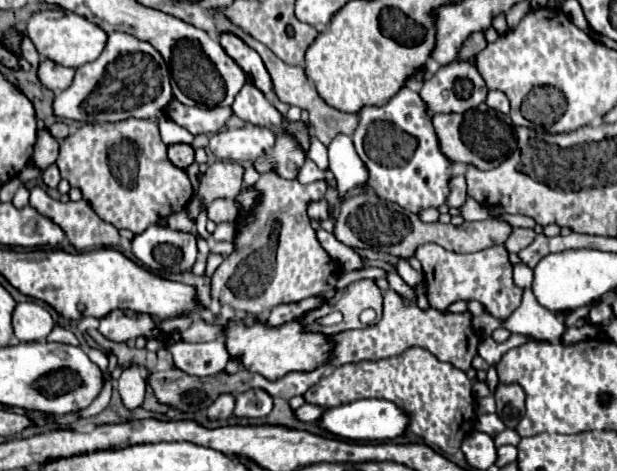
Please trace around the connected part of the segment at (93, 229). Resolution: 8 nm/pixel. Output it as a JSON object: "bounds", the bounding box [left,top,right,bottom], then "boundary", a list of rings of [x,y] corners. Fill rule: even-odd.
{"bounds":[30,187,118,251],"boundary":[[[34,187],[30,191],[30,205],[34,209],[38,209],[38,213],[50,217],[54,223],[58,223],[68,241],[78,249],[78,251],[90,251],[90,249],[100,249],[100,247],[116,247],[118,245],[118,229],[106,221],[102,221],[94,211],[92,207],[86,203],[86,201],[68,201],[68,203],[62,203],[62,201],[56,201],[52,199],[44,189],[40,187]]]}

